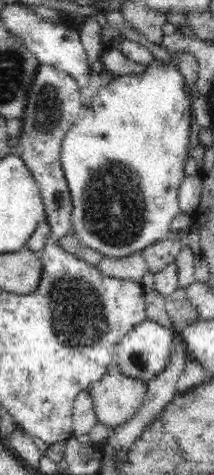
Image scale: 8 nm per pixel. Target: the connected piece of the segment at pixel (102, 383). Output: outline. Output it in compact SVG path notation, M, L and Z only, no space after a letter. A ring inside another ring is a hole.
M112 362L106 374L88 388L98 423L109 429L130 420L147 395L147 383L130 378Z

